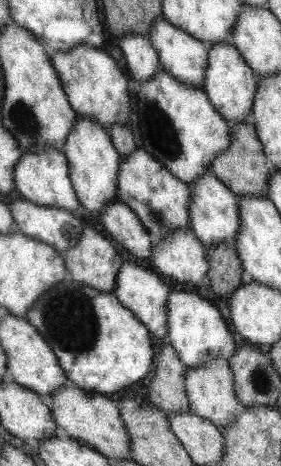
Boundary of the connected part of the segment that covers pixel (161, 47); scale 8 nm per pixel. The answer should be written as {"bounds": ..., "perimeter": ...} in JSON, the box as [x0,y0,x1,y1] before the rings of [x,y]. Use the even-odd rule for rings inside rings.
{"bounds":[147,17,208,88],"perimeter":[[[162,17],[153,21],[147,37],[157,54],[157,60],[163,71],[182,83],[191,83],[197,88],[203,88],[205,69],[208,68],[208,46],[206,44],[193,38],[192,35],[182,31],[179,27],[173,26],[172,23]]]}

